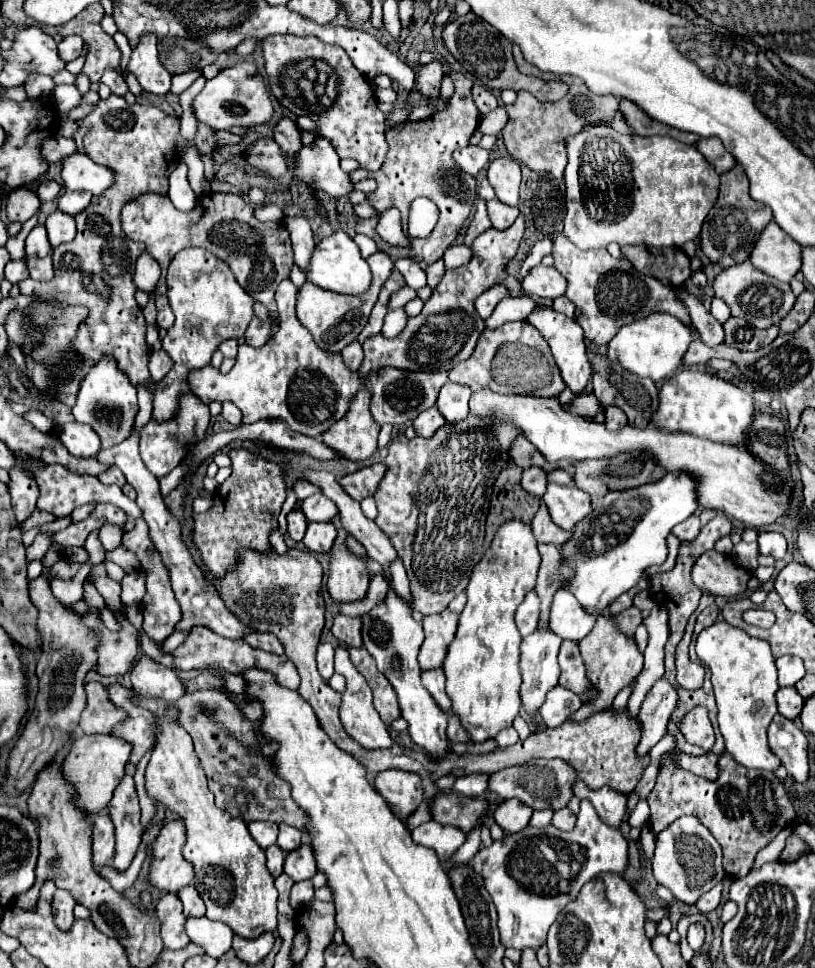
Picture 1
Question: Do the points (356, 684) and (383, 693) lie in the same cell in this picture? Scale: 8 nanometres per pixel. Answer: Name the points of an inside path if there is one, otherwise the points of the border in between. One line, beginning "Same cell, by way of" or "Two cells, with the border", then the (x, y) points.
Two cells, with the border (350, 653), (353, 666), (366, 678), (370, 689), (373, 691), (373, 704), (376, 711), (384, 720), (384, 723), (389, 726)

